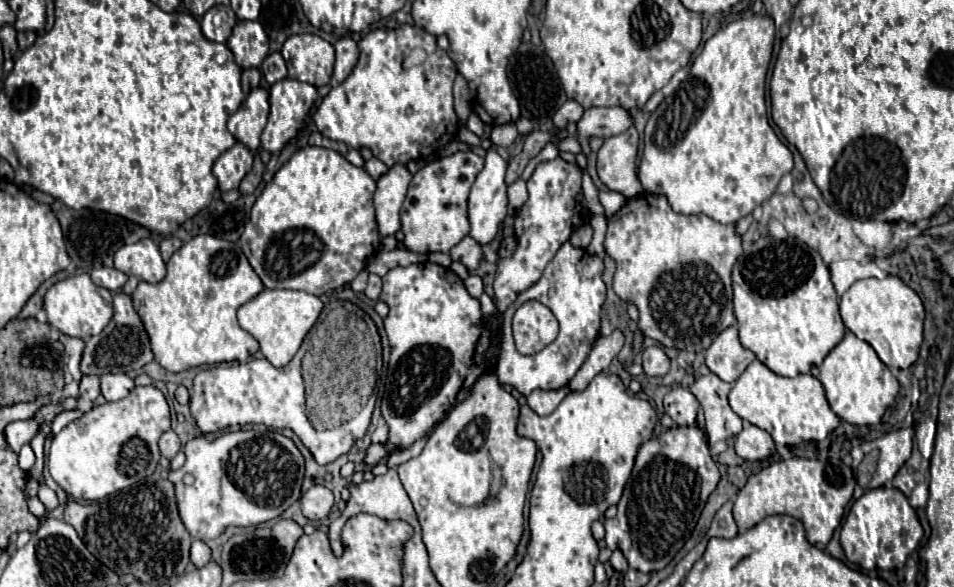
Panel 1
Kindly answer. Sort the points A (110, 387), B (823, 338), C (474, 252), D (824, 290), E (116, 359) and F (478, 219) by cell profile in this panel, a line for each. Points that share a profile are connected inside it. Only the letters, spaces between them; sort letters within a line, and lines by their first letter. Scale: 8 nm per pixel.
A
B D
C
E
F

